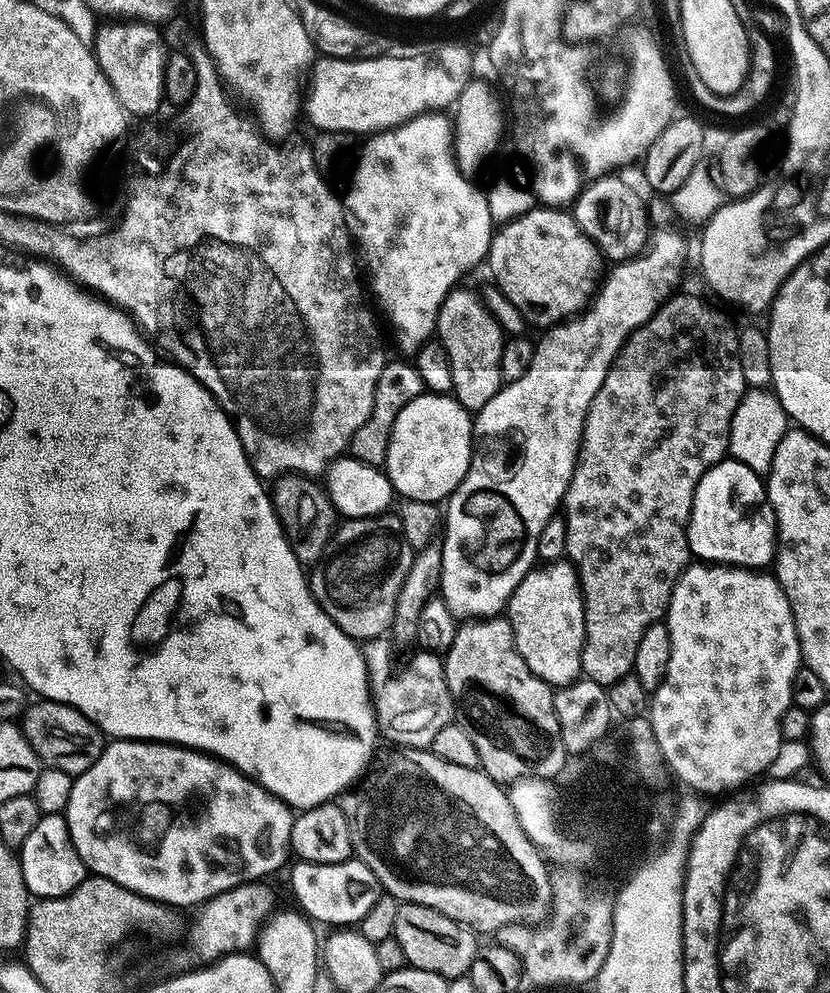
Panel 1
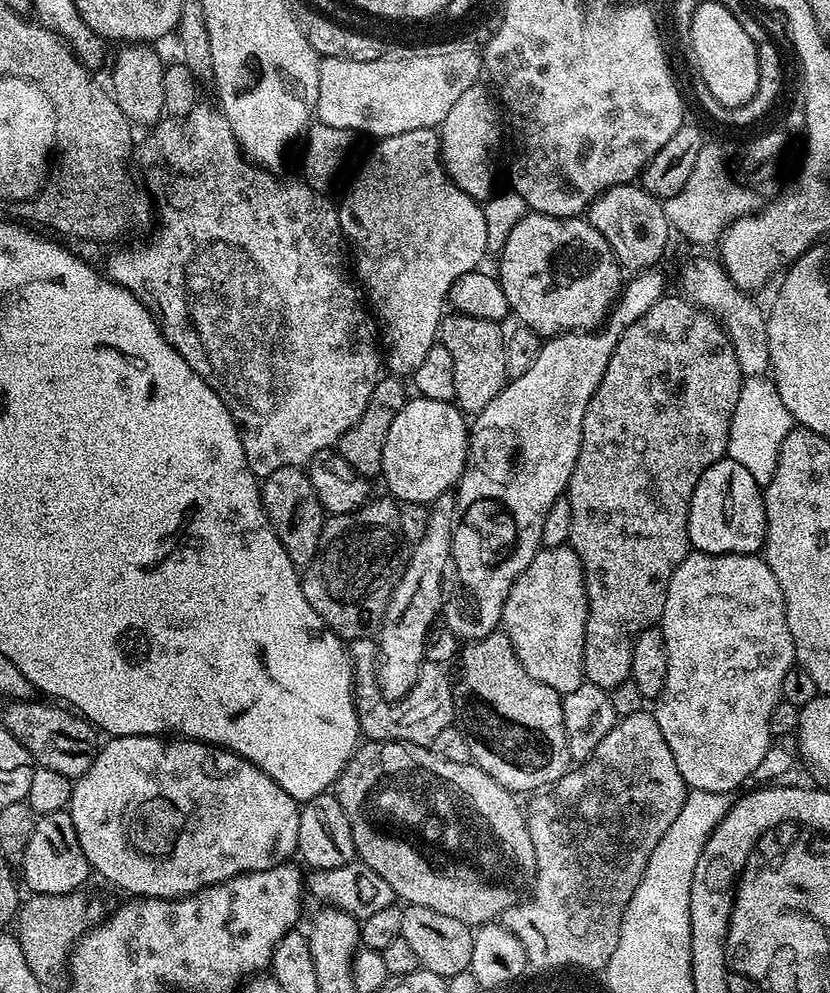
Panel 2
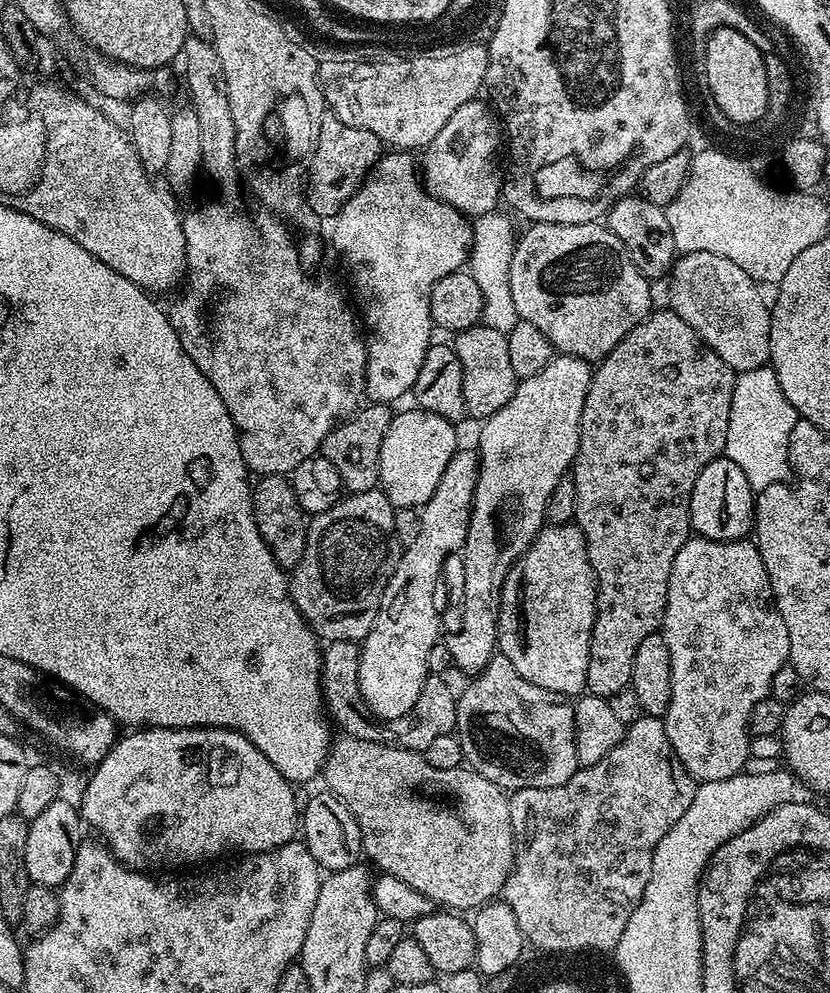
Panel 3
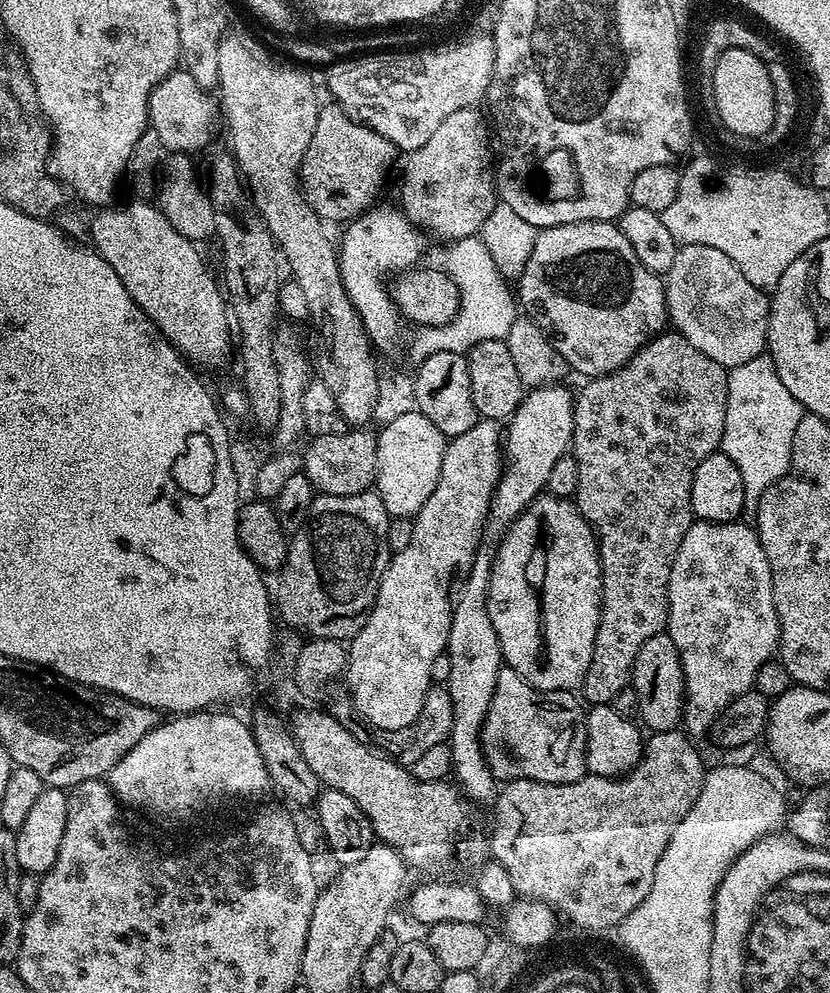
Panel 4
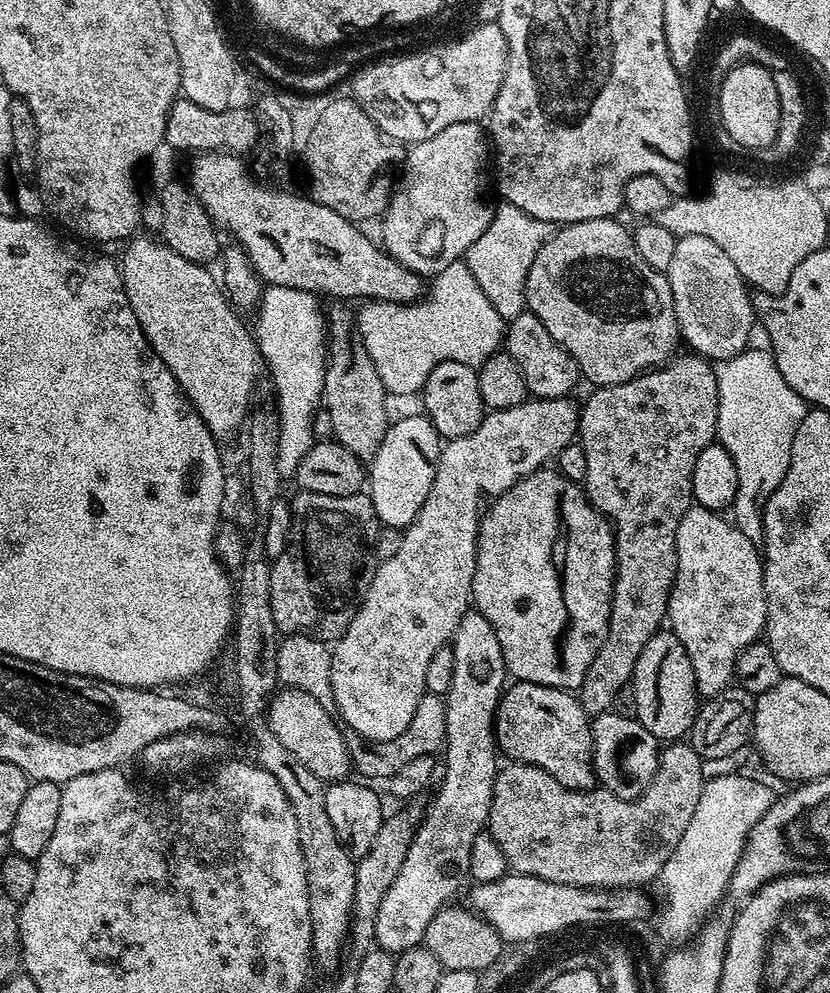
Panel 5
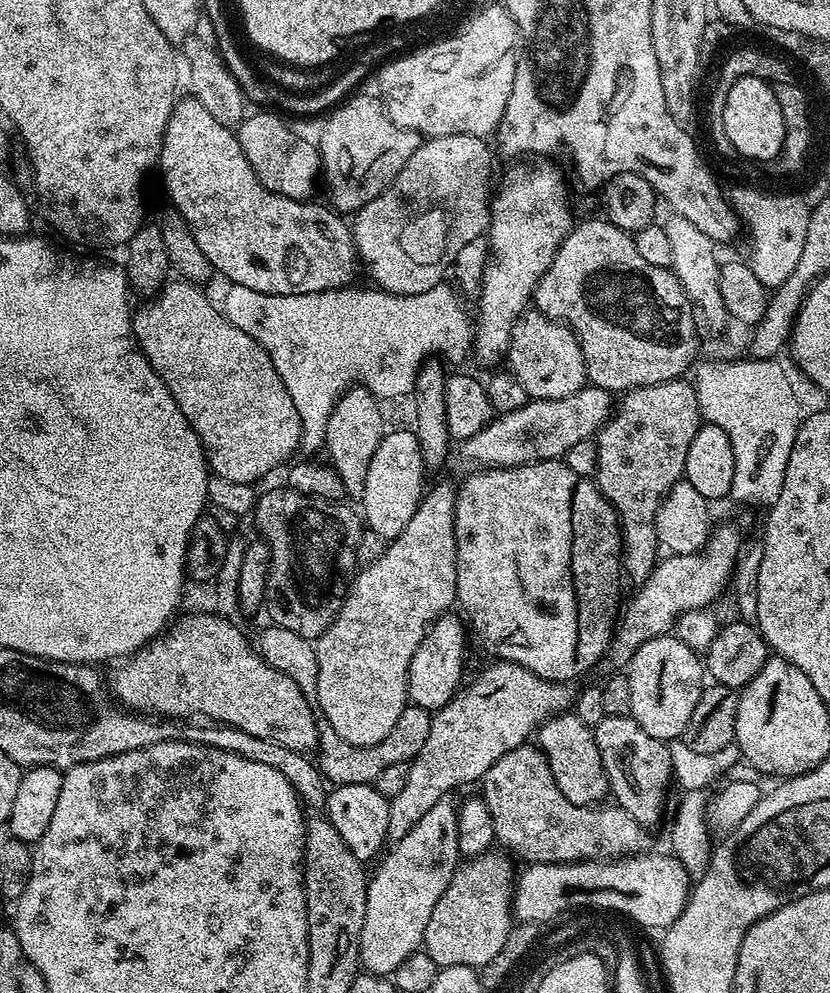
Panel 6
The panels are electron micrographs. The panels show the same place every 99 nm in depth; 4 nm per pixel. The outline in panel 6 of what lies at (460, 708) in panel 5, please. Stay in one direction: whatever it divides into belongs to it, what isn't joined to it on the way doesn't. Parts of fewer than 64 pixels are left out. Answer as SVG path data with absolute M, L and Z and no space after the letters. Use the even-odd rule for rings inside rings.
M445 798L430 806L430 810L422 814L420 821L414 822L414 830L410 830L410 834L395 841L387 849L386 855L375 865L376 873L371 873L360 944L360 963L363 971L372 972L375 976L391 977L393 970L402 966L402 962L406 962L406 958L410 958L410 954L414 954L423 945L430 914L434 914L438 898L442 898L446 886L450 886L450 878L454 878L461 863L458 804L457 801L452 801L452 798Z

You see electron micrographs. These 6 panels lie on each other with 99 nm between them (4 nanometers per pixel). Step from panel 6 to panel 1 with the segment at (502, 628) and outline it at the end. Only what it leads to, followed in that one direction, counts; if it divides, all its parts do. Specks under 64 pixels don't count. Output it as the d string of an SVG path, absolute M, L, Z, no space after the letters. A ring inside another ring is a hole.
M567 559L533 567L509 598L506 619L512 624L518 654L522 654L526 666L538 678L553 686L563 686L581 675L584 599L576 568Z

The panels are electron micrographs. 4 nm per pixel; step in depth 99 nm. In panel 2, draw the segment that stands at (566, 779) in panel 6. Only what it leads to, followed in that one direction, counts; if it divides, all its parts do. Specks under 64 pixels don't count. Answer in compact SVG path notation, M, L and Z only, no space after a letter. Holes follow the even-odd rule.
M503 630L491 632L481 640L465 643L458 656L459 664L460 680L458 676L452 693L456 707L454 720L464 731L472 763L513 794L532 794L557 784L569 772L573 763L566 746L561 693L546 686L546 682L538 682L538 678L530 678L530 674L526 674L526 666L518 662L518 654Z

